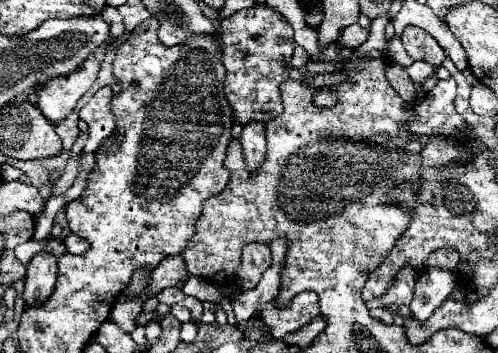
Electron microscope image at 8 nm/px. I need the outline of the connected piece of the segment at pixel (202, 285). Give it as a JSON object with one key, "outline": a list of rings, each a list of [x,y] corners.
{"outline":[[[190,276],[182,288],[184,294],[198,298],[200,302],[212,302],[212,304],[220,304],[227,314],[227,322],[229,325],[239,328],[240,323],[235,318],[232,304],[230,300],[226,300],[226,296],[222,294],[222,290],[218,286],[214,286],[210,280],[206,278],[198,278],[198,276]]]}

